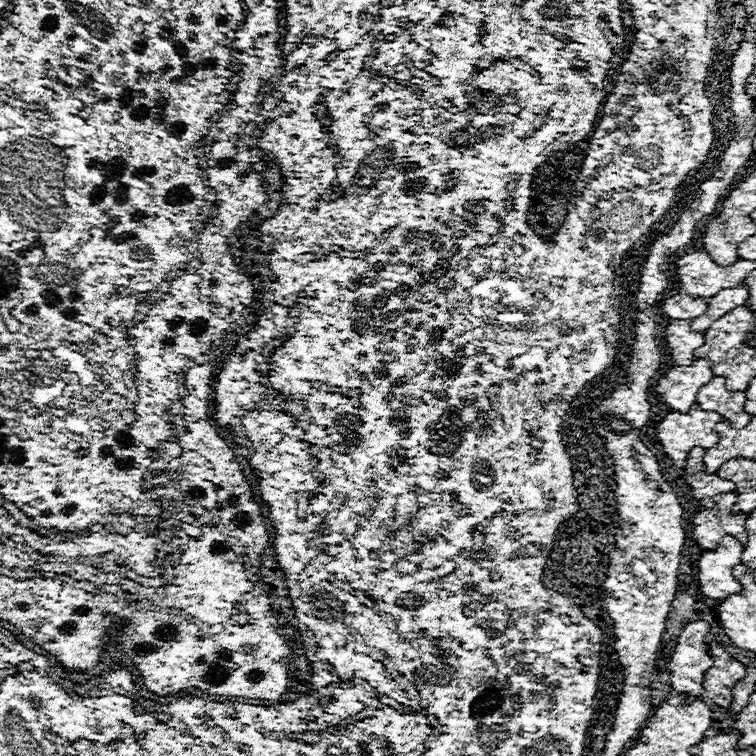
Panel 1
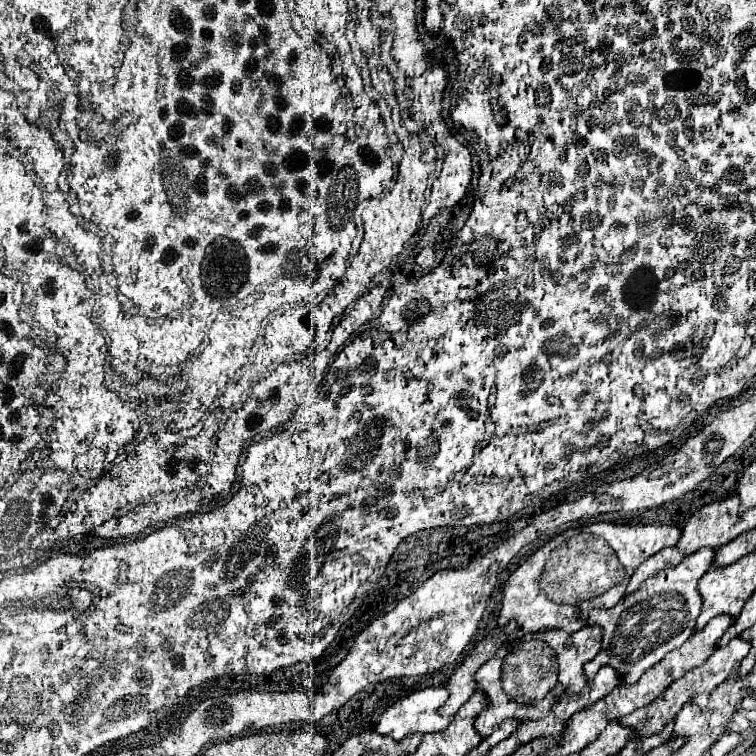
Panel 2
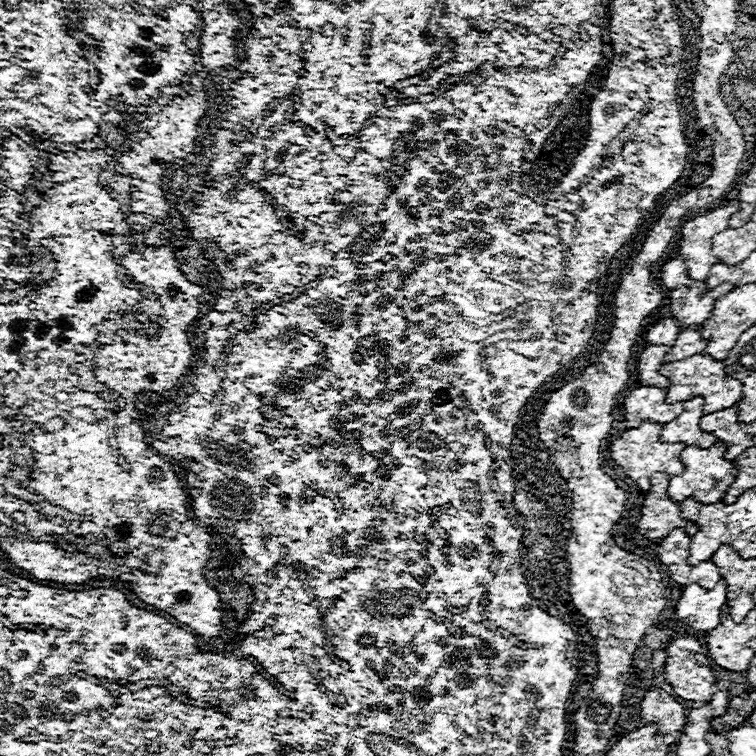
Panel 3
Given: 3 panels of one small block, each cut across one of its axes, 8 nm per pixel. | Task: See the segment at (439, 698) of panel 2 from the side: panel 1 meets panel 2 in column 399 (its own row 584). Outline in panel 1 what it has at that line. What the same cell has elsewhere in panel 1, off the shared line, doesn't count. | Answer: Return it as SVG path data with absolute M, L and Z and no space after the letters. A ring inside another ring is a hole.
M726 536L716 550L702 550L698 560L698 582L706 598L722 602L742 588L732 576L732 568L740 562L742 550L744 544L732 536Z

